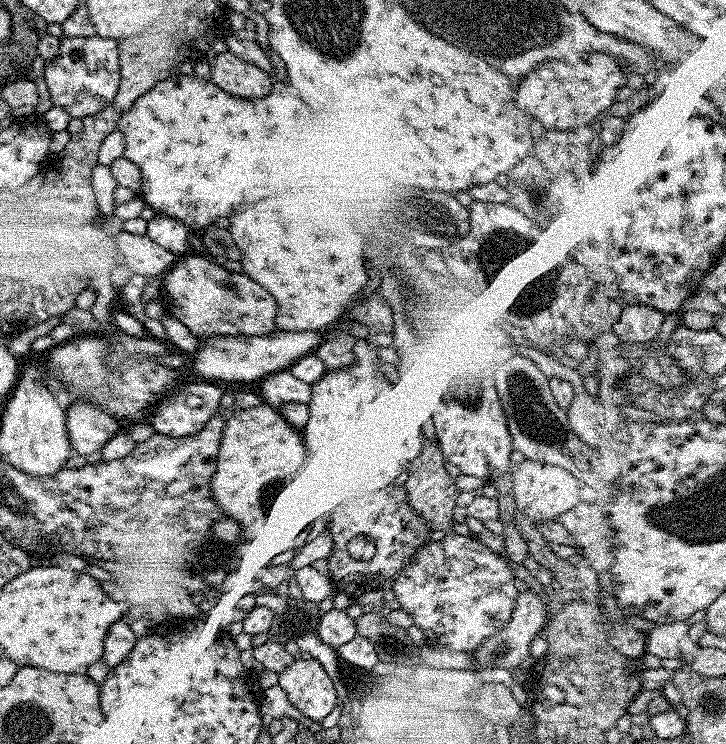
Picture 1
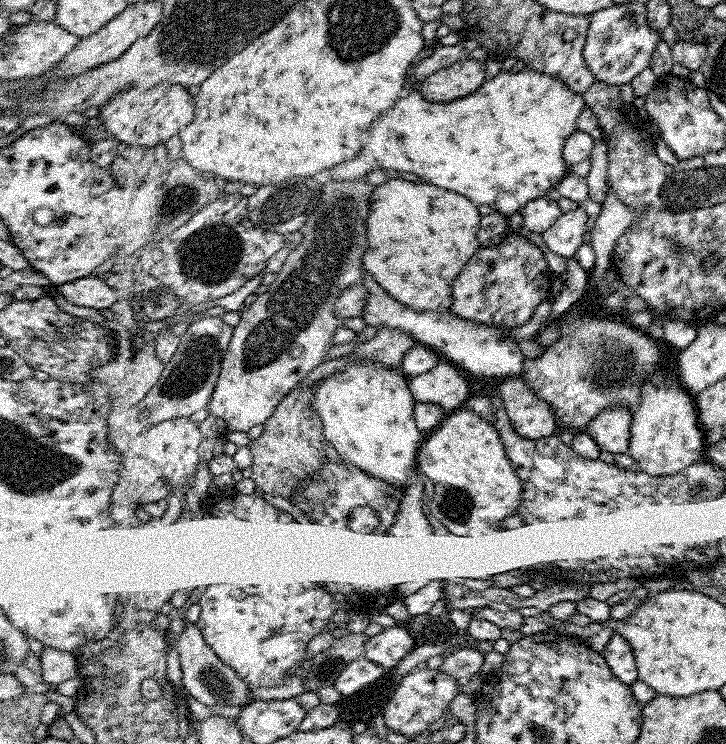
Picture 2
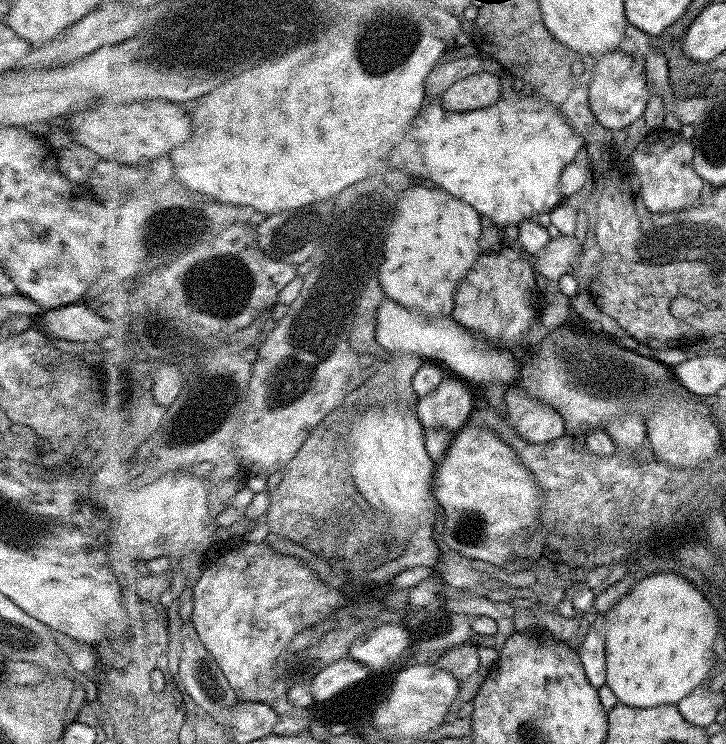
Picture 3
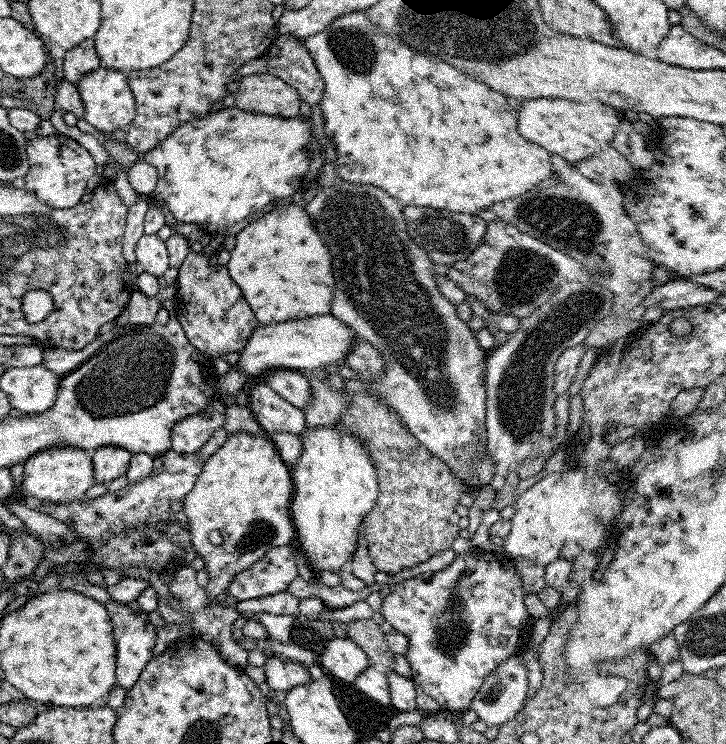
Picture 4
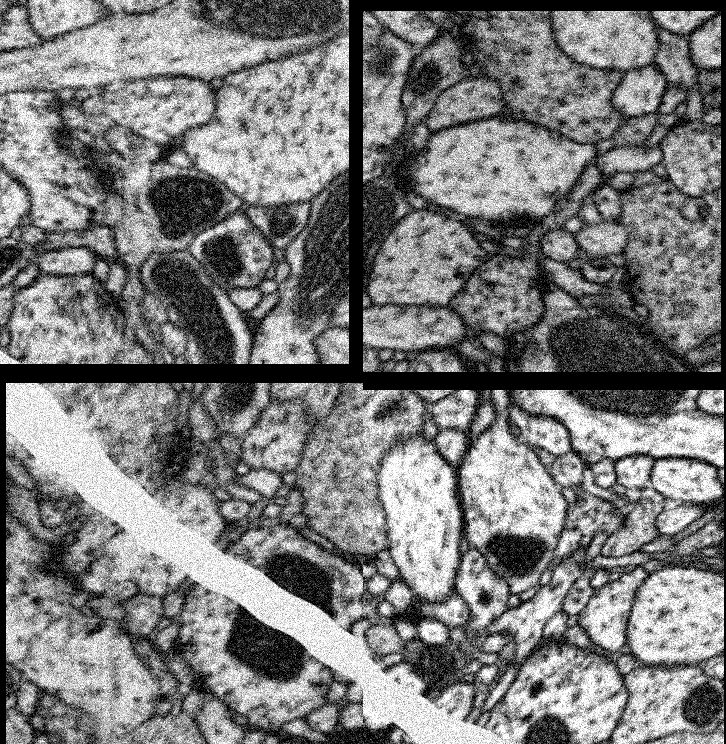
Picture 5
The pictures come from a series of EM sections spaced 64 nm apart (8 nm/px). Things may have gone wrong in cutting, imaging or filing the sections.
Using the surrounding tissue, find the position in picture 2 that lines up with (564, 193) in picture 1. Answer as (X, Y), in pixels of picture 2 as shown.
(150, 198)

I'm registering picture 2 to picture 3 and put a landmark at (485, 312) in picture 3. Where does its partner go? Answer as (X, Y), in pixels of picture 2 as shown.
(489, 304)

